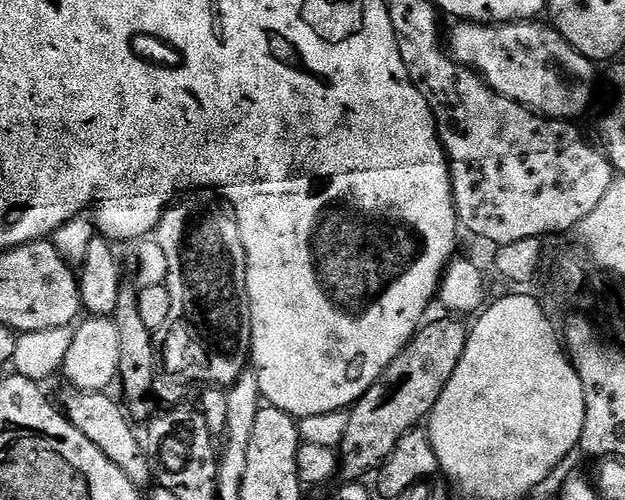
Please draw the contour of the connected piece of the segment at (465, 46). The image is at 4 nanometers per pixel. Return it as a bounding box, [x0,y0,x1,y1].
[446,21,597,119]

